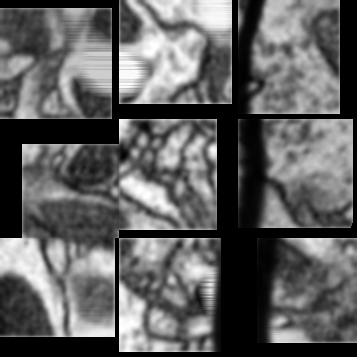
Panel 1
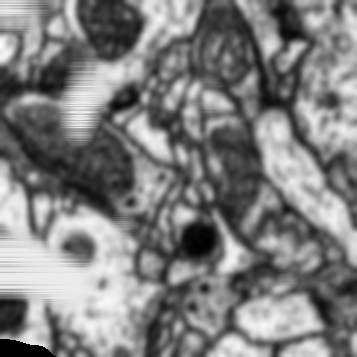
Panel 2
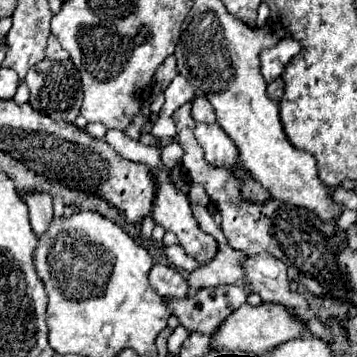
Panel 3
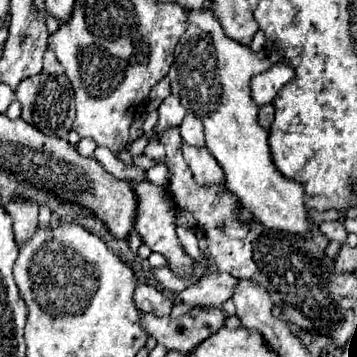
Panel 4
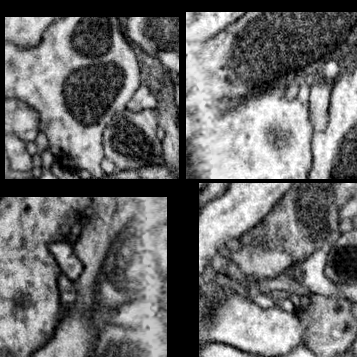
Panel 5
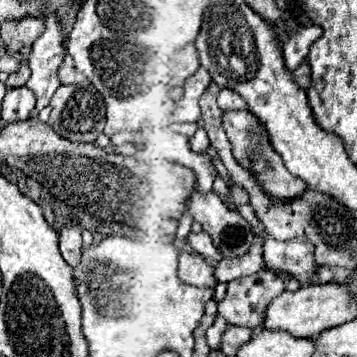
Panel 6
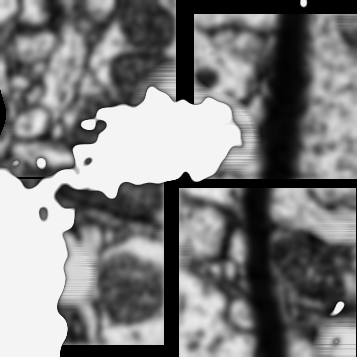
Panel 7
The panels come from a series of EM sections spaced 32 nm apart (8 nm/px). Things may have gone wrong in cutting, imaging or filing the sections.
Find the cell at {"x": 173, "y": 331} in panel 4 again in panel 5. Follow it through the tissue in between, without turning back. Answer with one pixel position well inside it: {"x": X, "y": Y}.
{"x": 329, "y": 328}

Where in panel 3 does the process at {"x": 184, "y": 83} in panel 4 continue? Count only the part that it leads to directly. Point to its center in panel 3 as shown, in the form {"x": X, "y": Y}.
{"x": 219, "y": 54}

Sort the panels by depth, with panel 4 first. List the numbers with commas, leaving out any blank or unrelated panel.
4, 3, 7, 6, 1, 2, 5

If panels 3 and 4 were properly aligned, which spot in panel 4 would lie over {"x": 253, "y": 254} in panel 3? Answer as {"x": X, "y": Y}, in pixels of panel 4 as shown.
{"x": 236, "y": 278}

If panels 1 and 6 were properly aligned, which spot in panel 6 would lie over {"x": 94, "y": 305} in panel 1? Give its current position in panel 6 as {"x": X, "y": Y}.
{"x": 113, "y": 299}

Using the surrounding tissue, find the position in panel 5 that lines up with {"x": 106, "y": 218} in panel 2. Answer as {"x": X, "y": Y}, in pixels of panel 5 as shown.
{"x": 254, "y": 100}

